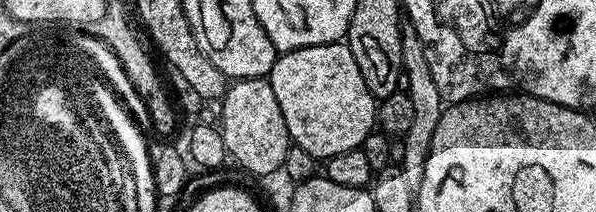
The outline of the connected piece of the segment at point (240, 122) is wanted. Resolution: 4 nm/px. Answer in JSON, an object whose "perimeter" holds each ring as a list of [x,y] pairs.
{"perimeter":[[[268,79],[233,80],[219,101],[219,127],[226,153],[247,171],[254,172],[254,177],[260,178],[284,165],[291,141],[283,110],[279,110],[279,101]]]}

